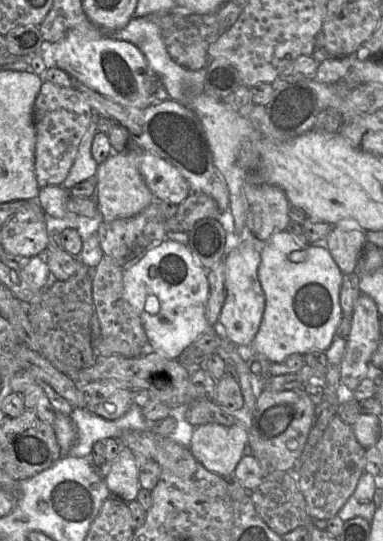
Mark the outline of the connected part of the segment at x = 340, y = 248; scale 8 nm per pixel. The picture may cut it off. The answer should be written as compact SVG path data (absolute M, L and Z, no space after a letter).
M332 226L327 237L327 249L343 274L355 271L367 246L366 234L359 230L344 230Z

